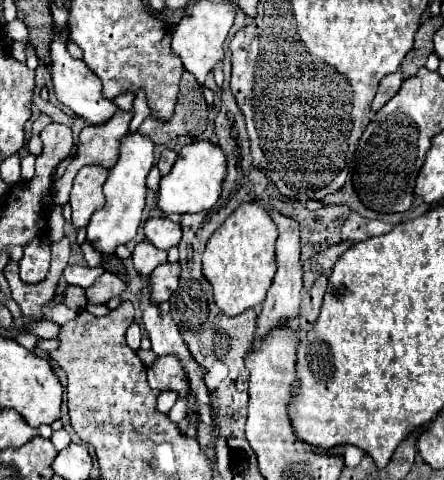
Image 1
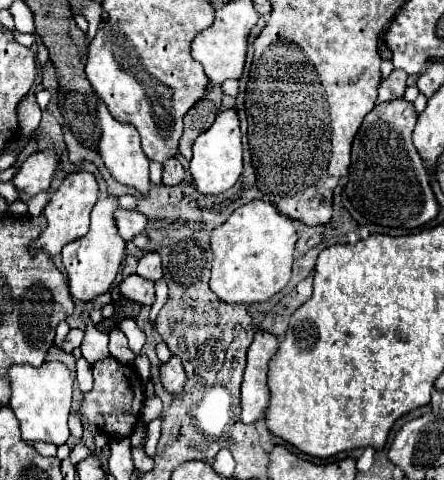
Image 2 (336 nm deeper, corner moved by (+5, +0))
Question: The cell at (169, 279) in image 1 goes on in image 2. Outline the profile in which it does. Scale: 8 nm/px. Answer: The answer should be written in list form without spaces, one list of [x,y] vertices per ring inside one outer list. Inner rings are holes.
[[[131,274],[121,282],[121,294],[133,302],[151,306],[155,302],[155,284],[143,280],[139,274]]]

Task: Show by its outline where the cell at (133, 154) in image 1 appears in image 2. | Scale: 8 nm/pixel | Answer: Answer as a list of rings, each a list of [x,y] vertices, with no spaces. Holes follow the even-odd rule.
[[[111,194],[101,196],[97,200],[97,204],[93,206],[89,232],[83,238],[77,238],[77,240],[69,242],[61,252],[63,266],[65,266],[67,278],[69,278],[71,296],[81,300],[81,302],[89,302],[95,296],[107,292],[111,288],[111,284],[115,282],[119,266],[123,262],[125,240],[119,236],[119,232],[115,228],[115,208],[119,208],[119,198],[117,196],[111,196]]]

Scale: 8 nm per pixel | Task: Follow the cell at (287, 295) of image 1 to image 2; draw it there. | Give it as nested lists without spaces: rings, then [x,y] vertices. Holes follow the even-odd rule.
[[[263,330],[255,334],[255,340],[249,346],[247,368],[241,384],[241,406],[243,406],[241,420],[245,424],[257,422],[259,418],[265,416],[267,404],[271,400],[271,392],[267,388],[269,362],[277,350],[279,350],[279,338]]]

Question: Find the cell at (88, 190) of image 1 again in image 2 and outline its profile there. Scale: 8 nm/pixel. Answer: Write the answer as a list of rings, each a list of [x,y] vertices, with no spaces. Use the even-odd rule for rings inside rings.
[[[73,172],[73,174],[67,174],[65,180],[61,182],[61,186],[53,192],[51,200],[47,202],[43,214],[47,218],[47,228],[45,232],[39,236],[39,240],[35,240],[31,244],[31,252],[43,248],[47,250],[51,256],[59,254],[61,248],[65,244],[69,244],[71,240],[75,238],[81,238],[89,232],[89,214],[91,214],[91,208],[95,206],[97,202],[97,194],[99,194],[99,188],[97,188],[97,180],[91,172]]]

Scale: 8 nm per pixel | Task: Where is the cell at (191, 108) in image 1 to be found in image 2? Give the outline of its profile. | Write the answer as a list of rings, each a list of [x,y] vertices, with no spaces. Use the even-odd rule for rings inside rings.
[[[207,98],[199,100],[199,102],[187,112],[187,116],[183,118],[185,130],[183,130],[183,136],[181,136],[181,140],[179,140],[179,152],[181,152],[183,158],[187,158],[187,160],[191,158],[191,144],[193,144],[193,140],[195,140],[201,132],[205,132],[205,130],[211,128],[211,124],[215,122],[215,116],[217,116],[217,108],[215,108],[215,104],[213,104],[211,100],[207,100]]]

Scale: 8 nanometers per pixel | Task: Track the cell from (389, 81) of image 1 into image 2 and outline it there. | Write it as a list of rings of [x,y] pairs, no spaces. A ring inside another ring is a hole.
[[[393,70],[389,74],[389,78],[385,78],[381,82],[377,102],[389,102],[389,100],[401,98],[403,92],[405,92],[405,82],[407,82],[407,74],[405,72],[399,72],[399,70]]]

